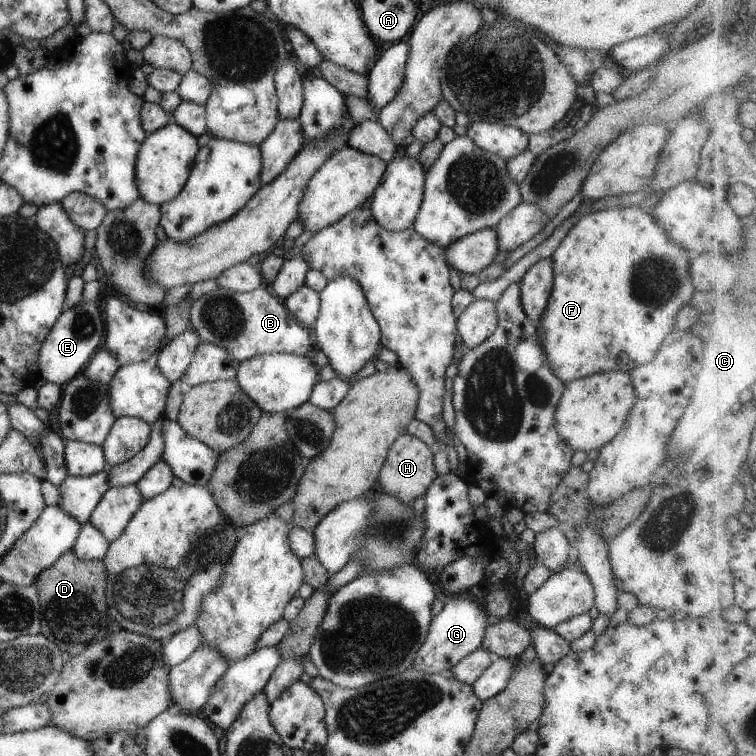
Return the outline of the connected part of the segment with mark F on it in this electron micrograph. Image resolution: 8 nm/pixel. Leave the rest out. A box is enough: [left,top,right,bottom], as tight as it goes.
[536,207,699,384]

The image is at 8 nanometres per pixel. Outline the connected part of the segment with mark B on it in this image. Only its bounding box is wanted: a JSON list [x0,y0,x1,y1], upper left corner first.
[190,284,315,362]

